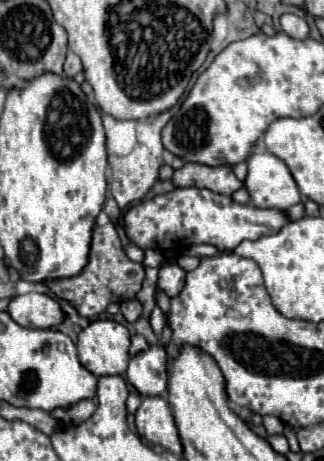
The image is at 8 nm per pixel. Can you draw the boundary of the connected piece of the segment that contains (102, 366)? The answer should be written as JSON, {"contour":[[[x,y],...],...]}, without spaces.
{"contour":[[[95,320],[79,334],[79,342],[77,342],[79,362],[97,378],[113,376],[113,374],[123,376],[127,370],[127,362],[129,362],[129,344],[131,344],[129,330],[123,324],[117,324],[113,320]]]}

